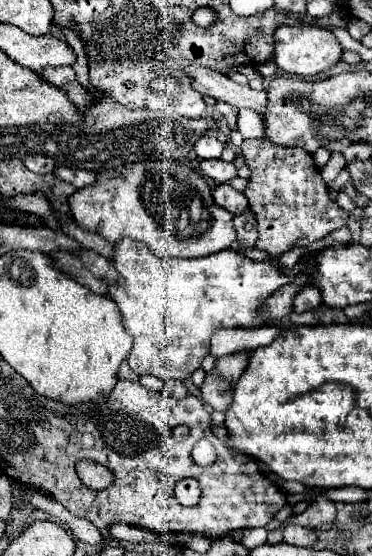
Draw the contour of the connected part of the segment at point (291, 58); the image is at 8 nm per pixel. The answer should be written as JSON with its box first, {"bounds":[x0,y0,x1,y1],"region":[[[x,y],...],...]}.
{"bounds":[274,26,342,76],"region":[[[280,26],[274,32],[276,40],[276,52],[274,62],[280,70],[296,76],[316,76],[320,72],[328,72],[332,66],[336,66],[342,58],[342,44],[338,38],[324,28],[316,26]]]}

